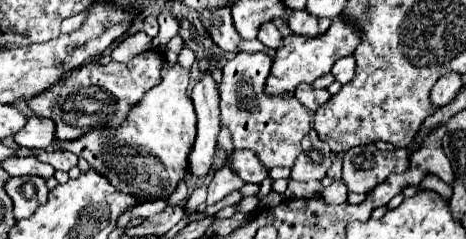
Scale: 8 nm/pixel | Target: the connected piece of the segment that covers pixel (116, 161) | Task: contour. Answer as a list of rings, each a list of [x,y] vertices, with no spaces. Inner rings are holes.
[[[166,65],[166,73],[162,73],[160,85],[150,89],[146,97],[142,99],[142,105],[138,109],[130,111],[130,121],[122,125],[122,129],[94,129],[80,137],[78,141],[68,141],[60,143],[62,149],[70,149],[74,155],[84,157],[94,171],[102,173],[112,181],[112,185],[118,185],[122,193],[128,193],[136,197],[136,201],[156,201],[156,199],[168,199],[178,183],[190,175],[190,165],[188,165],[188,155],[190,147],[194,145],[196,139],[196,113],[192,99],[188,99],[186,89],[188,89],[188,79],[190,71],[180,67],[180,65]]]

